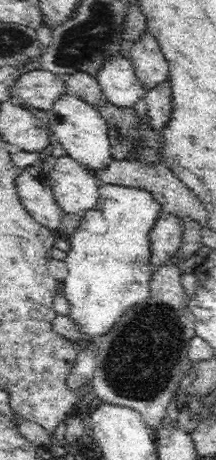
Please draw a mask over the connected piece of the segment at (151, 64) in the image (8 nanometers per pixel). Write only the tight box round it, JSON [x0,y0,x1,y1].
[129,28,169,89]

